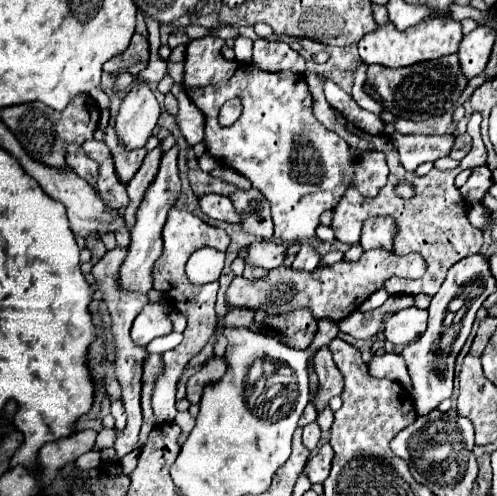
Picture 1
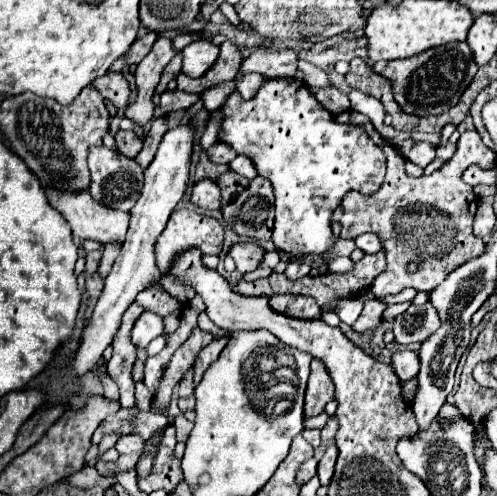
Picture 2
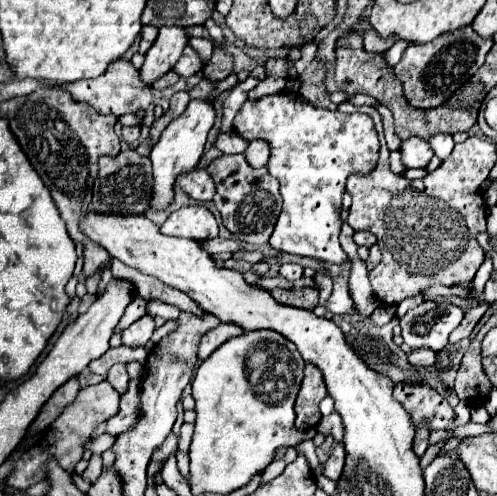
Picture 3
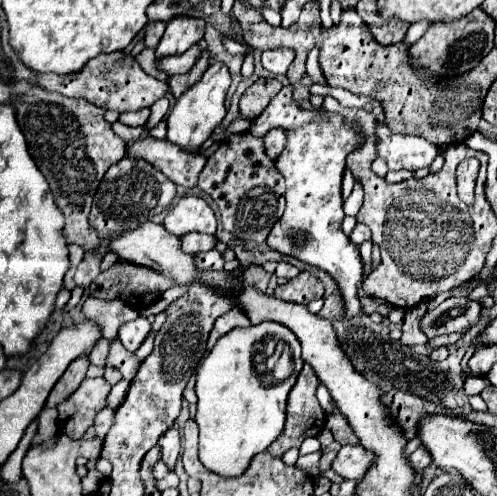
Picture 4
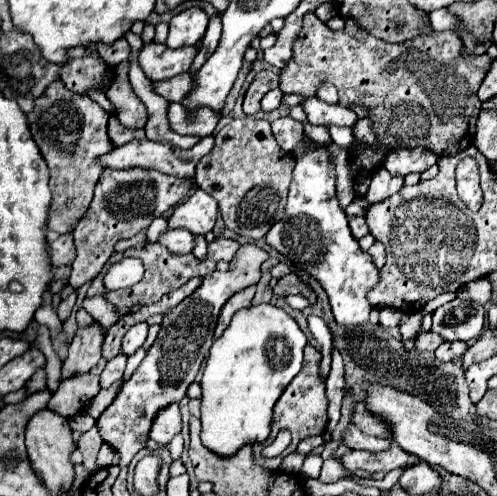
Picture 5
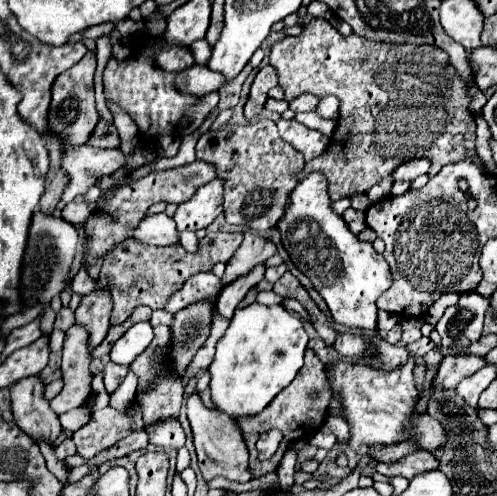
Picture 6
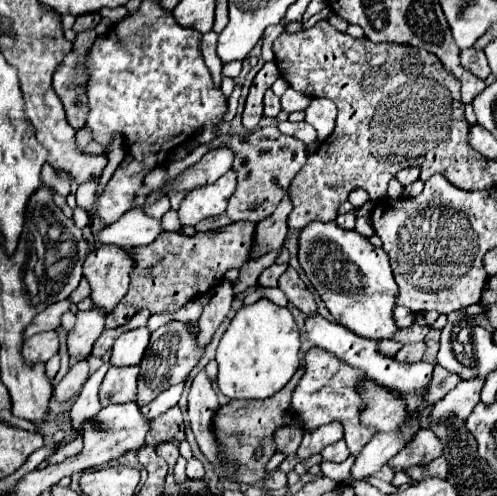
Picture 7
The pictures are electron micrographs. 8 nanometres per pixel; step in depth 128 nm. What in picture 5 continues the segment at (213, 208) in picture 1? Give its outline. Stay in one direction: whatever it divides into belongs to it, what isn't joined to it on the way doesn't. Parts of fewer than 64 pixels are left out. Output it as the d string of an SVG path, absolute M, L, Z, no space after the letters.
M206 136L202 138L194 148L190 150L180 150L176 146L172 146L170 142L152 142L148 138L142 138L142 140L132 140L112 152L108 152L106 156L100 158L100 162L108 168L114 168L114 170L124 170L124 168L134 168L134 166L140 166L140 168L154 168L158 172L164 172L164 174L172 174L172 176L178 176L178 178L194 178L194 170L196 170L196 164L212 150L214 146L214 136Z

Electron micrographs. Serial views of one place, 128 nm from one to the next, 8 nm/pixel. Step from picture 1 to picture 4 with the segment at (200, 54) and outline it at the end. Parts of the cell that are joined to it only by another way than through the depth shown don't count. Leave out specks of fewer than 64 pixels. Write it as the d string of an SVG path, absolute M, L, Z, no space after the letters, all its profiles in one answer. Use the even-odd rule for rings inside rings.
M196 44L196 46L188 48L188 50L186 50L184 54L180 54L180 56L170 56L170 58L160 60L160 62L158 62L158 68L164 70L166 74L170 74L170 76L174 76L174 74L186 74L186 72L190 72L190 68L196 64L196 60L200 58L200 54L202 54L202 50L200 50L200 46ZM322 112L314 122L300 128L284 130L286 144L276 158L276 168L286 178L286 210L268 234L266 244L286 256L298 258L306 264L326 270L338 284L346 302L346 314L360 312L356 284L362 280L362 260L358 246L354 246L342 232L342 176L348 154L364 144L364 132L346 124L336 112Z

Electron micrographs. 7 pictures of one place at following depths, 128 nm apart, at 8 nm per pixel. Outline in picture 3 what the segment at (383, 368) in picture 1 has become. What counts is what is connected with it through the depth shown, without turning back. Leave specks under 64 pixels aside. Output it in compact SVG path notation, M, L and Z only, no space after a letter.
M428 348L412 350L412 352L408 354L408 362L410 362L412 366L432 366L434 360L436 360L436 356L434 356L434 352L428 350Z

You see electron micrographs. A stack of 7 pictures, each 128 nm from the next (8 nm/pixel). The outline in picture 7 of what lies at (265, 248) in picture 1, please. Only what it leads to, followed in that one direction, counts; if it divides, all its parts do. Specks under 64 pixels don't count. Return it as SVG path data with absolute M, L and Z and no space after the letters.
M142 206L132 208L120 216L114 224L100 230L100 240L104 244L114 244L120 248L136 248L152 244L164 232L162 222L144 214Z

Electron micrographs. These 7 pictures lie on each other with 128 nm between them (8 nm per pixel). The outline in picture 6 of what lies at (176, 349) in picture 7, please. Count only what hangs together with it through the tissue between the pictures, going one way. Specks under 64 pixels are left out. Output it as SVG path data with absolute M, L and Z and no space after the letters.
M156 326L154 328L154 340L132 362L132 370L138 374L140 384L148 384L148 388L152 388L152 392L148 392L148 396L144 396L144 400L140 400L144 428L148 428L148 426L152 426L156 422L164 422L168 418L178 418L178 414L180 414L184 386L180 384L180 380L176 380L176 376L172 376L172 372L168 368L168 360L166 360L168 342L170 342L170 330L168 330L168 326Z

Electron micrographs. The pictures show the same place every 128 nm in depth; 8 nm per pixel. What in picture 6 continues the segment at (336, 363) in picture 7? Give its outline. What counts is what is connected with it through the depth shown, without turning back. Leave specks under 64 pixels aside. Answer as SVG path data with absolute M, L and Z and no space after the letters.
M410 356L410 362L402 368L396 368L392 372L374 370L362 364L344 364L338 362L336 366L328 368L328 380L332 392L338 392L344 402L344 418L350 424L350 446L356 450L362 444L396 444L396 442L410 442L414 440L420 450L436 452L446 446L446 432L444 426L430 418L426 412L410 420L410 416L416 412L416 404L420 400L420 392L414 384L414 356Z

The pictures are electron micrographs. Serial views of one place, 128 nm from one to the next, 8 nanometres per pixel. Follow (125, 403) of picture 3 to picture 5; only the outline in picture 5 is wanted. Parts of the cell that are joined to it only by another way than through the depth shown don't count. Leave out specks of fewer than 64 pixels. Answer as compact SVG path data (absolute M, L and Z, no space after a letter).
M94 426L92 430L88 430L80 442L78 442L78 450L82 452L84 456L83 466L86 470L90 470L90 473L95 473L98 469L96 466L96 456L98 456L98 450L102 446L102 438L98 434L98 428Z

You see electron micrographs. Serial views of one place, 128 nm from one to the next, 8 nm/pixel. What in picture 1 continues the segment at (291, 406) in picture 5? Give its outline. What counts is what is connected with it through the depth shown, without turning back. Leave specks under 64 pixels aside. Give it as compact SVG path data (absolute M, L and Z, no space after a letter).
M320 348L314 354L314 368L320 378L320 396L316 396L316 408L328 406L328 400L340 396L344 390L344 376L332 360L332 352L328 348Z

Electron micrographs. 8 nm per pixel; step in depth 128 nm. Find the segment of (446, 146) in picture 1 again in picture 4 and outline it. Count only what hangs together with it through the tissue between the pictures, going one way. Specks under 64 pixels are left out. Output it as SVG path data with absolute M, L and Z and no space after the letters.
M378 124L378 156L388 162L390 170L428 168L436 154L438 148L422 136L394 134L384 124Z

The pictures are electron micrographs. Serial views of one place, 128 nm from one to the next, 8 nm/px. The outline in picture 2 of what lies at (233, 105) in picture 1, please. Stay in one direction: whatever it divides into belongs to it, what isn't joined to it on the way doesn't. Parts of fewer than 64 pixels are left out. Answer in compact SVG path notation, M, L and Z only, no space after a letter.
M238 72L236 78L234 78L236 90L238 90L238 94L240 94L244 100L250 100L250 98L258 92L262 80L266 80L266 78L260 76L260 74L256 74L256 72L248 72L248 74L246 74L246 72Z

